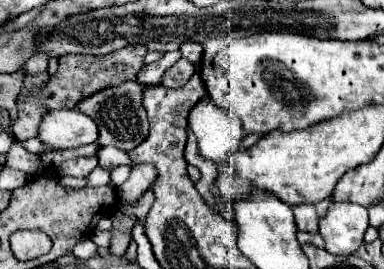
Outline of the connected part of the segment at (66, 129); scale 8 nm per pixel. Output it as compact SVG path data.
M78 109L48 113L38 129L38 137L52 147L68 149L94 143L98 139L96 123Z

